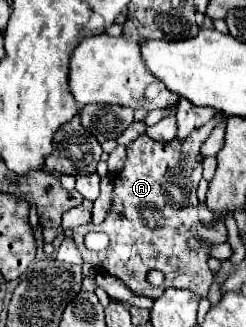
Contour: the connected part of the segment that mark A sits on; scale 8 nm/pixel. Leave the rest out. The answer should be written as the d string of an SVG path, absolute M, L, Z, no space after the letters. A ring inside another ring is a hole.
M215 116L205 128L191 132L187 140L173 140L161 144L149 140L145 134L127 146L127 160L121 172L113 178L113 206L107 218L99 226L79 226L73 230L73 240L83 256L95 270L119 278L131 292L139 296L159 298L167 288L187 288L197 296L205 298L209 286L213 284L213 272L207 266L209 250L191 252L187 240L191 236L203 236L209 244L225 242L225 224L201 224L197 218L197 184L201 180L201 160L199 148L215 128L221 118ZM87 232L105 232L109 236L109 246L103 252L91 252L83 244ZM157 268L165 274L165 282L153 288L147 282L147 272Z

